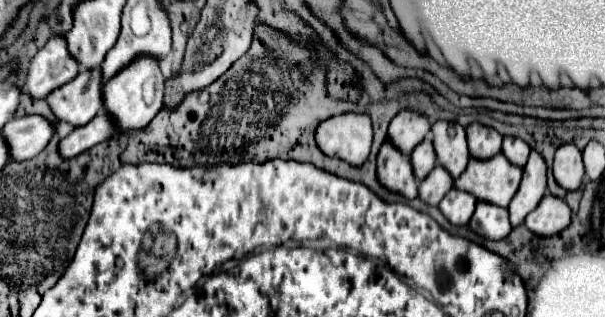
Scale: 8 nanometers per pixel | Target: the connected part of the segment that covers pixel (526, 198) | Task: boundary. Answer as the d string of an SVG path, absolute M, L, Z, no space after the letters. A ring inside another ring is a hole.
M531 149L529 161L523 167L523 181L519 185L519 191L515 193L511 205L509 205L509 215L511 215L511 225L517 227L519 223L525 221L525 217L539 205L541 197L545 195L547 189L547 163L545 157Z

